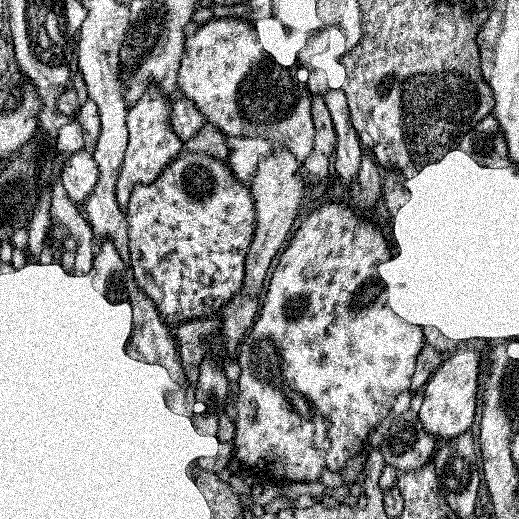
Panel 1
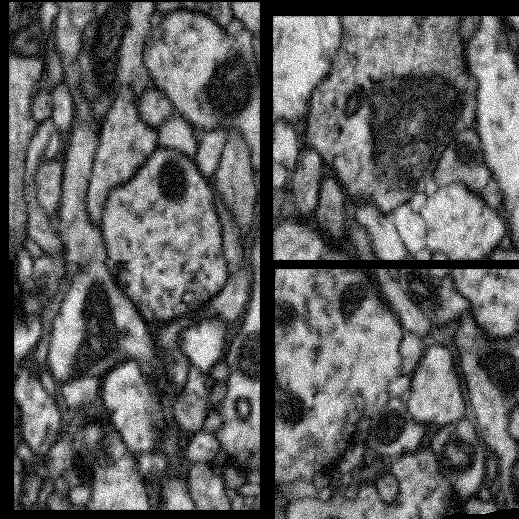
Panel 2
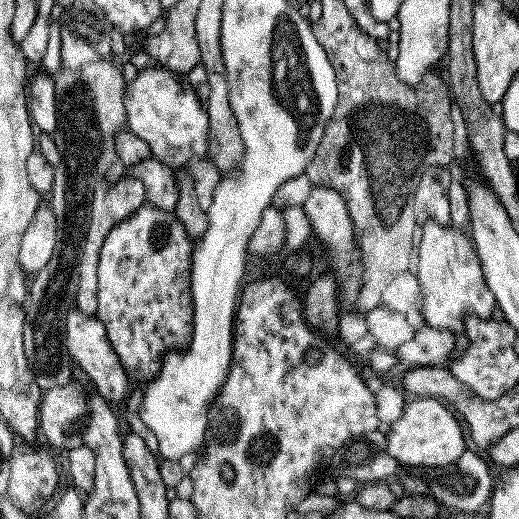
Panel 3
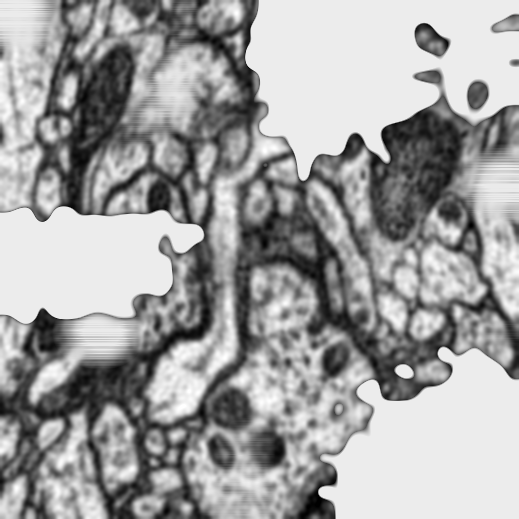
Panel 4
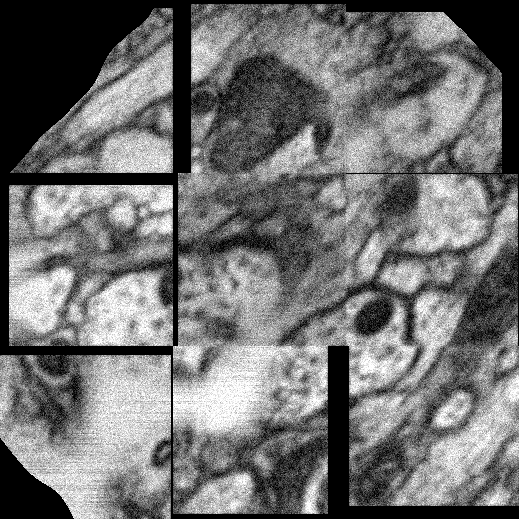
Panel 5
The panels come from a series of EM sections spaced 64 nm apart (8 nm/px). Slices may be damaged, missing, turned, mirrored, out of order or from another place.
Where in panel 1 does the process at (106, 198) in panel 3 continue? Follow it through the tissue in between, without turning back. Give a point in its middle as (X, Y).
(152, 144)

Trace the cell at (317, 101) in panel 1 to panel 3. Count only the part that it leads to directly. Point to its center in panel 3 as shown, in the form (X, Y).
(295, 194)

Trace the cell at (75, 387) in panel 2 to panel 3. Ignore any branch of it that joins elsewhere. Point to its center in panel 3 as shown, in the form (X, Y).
(81, 459)

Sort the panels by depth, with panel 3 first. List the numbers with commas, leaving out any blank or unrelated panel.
3, 4, 5, 2, 1

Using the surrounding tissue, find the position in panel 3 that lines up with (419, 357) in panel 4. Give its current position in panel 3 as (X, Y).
(421, 369)

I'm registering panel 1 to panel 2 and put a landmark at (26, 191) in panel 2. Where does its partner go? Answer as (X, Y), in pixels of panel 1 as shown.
(56, 177)

